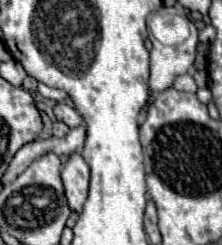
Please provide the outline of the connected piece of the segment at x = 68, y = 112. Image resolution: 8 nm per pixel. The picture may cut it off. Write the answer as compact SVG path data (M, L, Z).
M57 103L55 105L55 117L59 119L59 121L63 121L67 127L77 127L77 125L81 125L81 115L73 109L73 107L69 107L69 105L65 105L65 103Z

